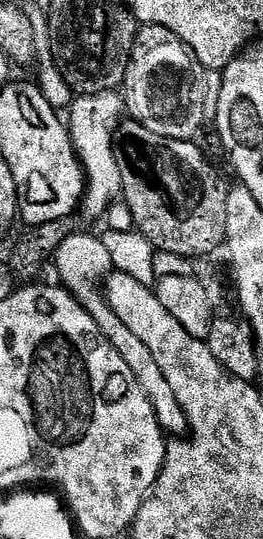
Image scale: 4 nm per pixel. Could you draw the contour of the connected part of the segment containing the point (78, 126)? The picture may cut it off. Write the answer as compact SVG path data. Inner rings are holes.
M78 96L72 100L67 115L69 139L73 142L74 151L81 162L85 177L85 191L79 204L89 215L101 215L109 207L113 198L121 195L121 174L113 148L107 139L107 127L101 121L101 111L94 96Z

